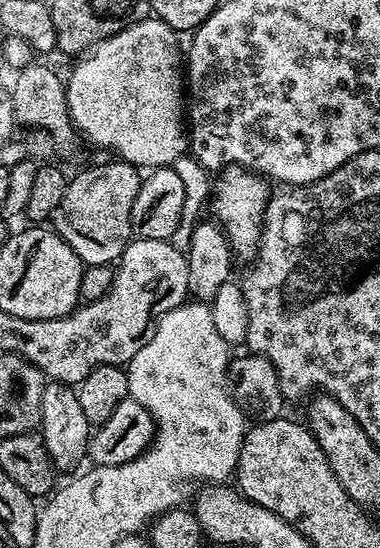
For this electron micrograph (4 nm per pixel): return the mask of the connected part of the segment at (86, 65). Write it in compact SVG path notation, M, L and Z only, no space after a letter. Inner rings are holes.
M149 18L132 24L126 30L106 38L101 44L97 44L91 52L83 58L77 59L72 68L72 73L66 76L66 102L68 103L68 113L72 119L72 127L76 129L81 137L85 136L92 144L97 144L100 148L112 152L113 157L119 158L128 164L135 164L141 170L155 170L172 166L175 160L185 155L190 148L190 136L186 131L186 72L182 67L182 44L181 37L166 22Z

